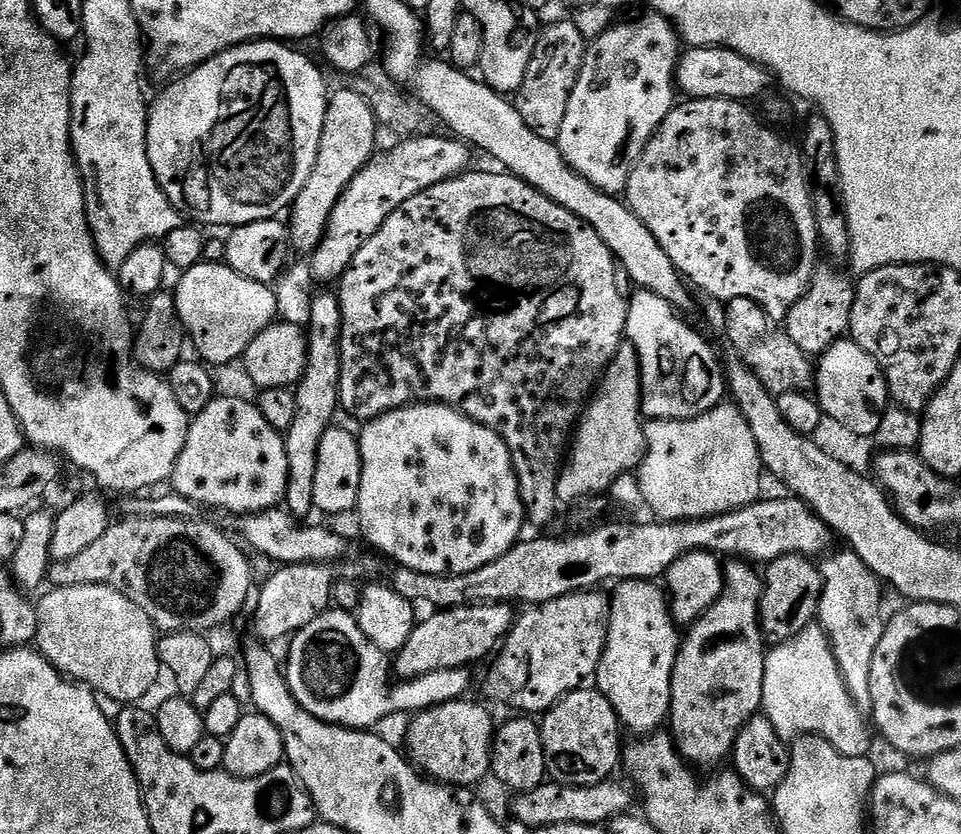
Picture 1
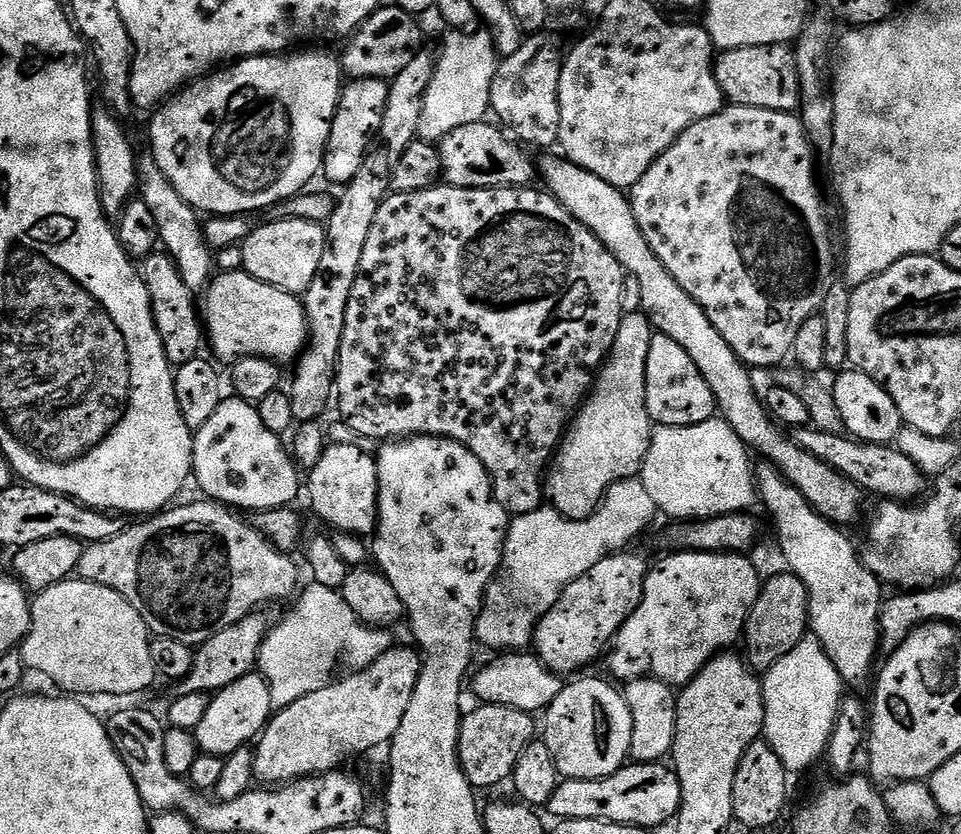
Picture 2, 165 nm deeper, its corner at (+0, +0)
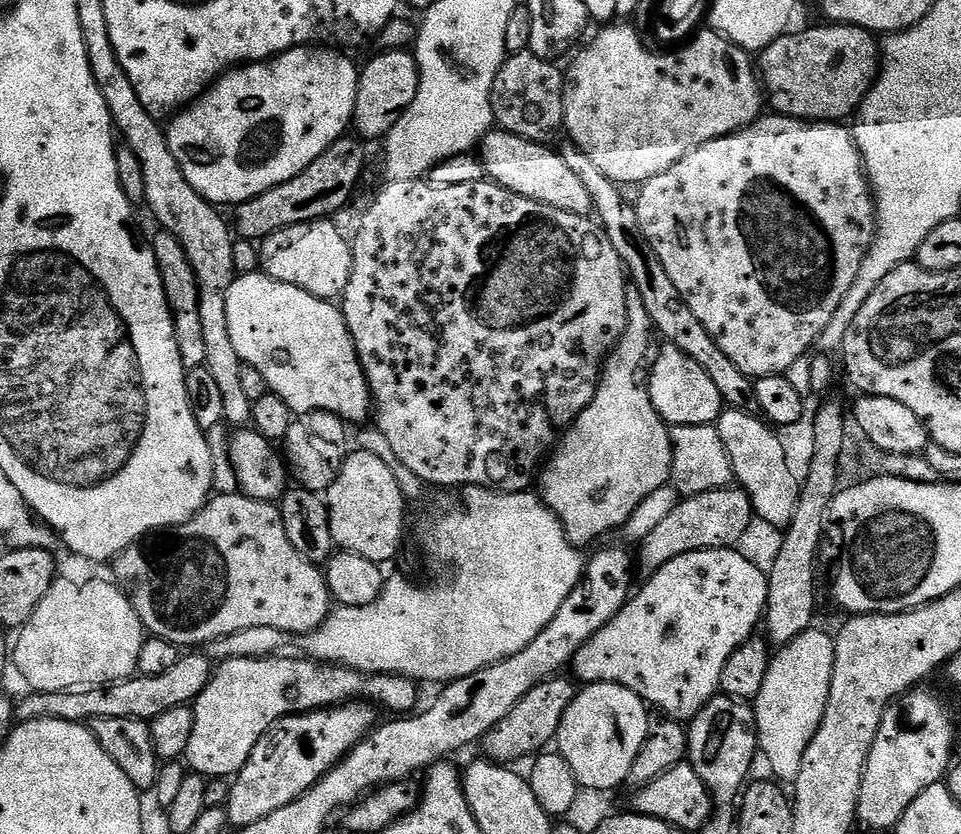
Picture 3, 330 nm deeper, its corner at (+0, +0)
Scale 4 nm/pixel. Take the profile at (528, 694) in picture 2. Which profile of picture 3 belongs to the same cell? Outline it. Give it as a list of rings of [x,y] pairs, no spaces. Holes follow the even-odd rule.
[[[719,548],[682,554],[647,579],[641,588],[639,585],[635,589],[623,610],[580,647],[570,668],[576,671],[575,679],[581,685],[626,686],[626,690],[634,690],[657,713],[691,722],[720,692],[722,666],[726,666],[730,654],[752,639],[761,627],[767,607],[768,577],[736,548]]]

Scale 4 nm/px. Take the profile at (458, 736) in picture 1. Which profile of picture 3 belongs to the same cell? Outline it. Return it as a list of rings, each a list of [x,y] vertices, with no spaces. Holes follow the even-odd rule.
[[[564,678],[543,680],[538,686],[534,686],[534,690],[530,690],[530,694],[526,694],[526,698],[522,698],[522,702],[518,702],[518,706],[514,706],[514,710],[510,710],[510,714],[506,714],[502,722],[498,722],[498,726],[488,731],[487,755],[493,761],[505,766],[511,765],[511,760],[527,761],[545,751],[555,741],[556,731],[562,722],[562,714],[570,710],[570,702],[574,702],[578,691],[577,685],[571,679],[560,679]]]

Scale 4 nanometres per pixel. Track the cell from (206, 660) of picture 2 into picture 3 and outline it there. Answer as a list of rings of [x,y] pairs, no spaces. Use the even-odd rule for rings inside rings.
[[[192,650],[189,654],[181,655],[178,662],[174,662],[171,670],[166,674],[154,674],[153,676],[141,676],[139,674],[127,679],[119,680],[117,684],[101,684],[99,688],[74,688],[71,692],[33,692],[28,696],[19,697],[16,705],[16,719],[25,720],[65,720],[66,722],[88,722],[93,720],[109,720],[110,718],[126,718],[127,720],[142,720],[151,722],[158,718],[158,714],[166,714],[166,710],[174,710],[181,706],[191,705],[200,697],[202,690],[206,690],[208,678],[213,671],[213,661],[200,650]]]

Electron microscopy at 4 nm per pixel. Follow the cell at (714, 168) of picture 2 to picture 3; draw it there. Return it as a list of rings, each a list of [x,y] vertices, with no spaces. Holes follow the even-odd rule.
[[[761,115],[741,132],[731,132],[729,136],[714,138],[698,146],[698,150],[686,154],[682,162],[674,162],[666,174],[647,180],[639,189],[640,197],[634,200],[638,226],[642,226],[642,234],[646,234],[646,242],[650,242],[666,274],[670,274],[670,282],[674,282],[678,294],[682,294],[682,302],[690,306],[694,318],[706,326],[706,334],[718,342],[718,350],[722,350],[742,374],[753,378],[782,376],[794,366],[794,362],[805,359],[809,355],[807,352],[819,341],[822,330],[826,330],[830,318],[834,318],[834,310],[838,310],[842,298],[846,298],[846,290],[854,286],[854,278],[858,278],[868,248],[876,240],[878,229],[872,186],[864,173],[864,160],[860,157],[856,137],[844,127],[840,122],[809,122],[795,120],[793,116]]]

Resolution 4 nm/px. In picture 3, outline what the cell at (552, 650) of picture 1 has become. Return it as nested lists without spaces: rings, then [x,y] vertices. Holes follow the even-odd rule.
[[[729,486],[719,488],[718,490],[710,490],[703,492],[697,496],[689,496],[681,499],[678,506],[674,506],[674,510],[670,510],[670,515],[661,522],[660,525],[646,534],[644,540],[639,541],[640,556],[638,552],[638,564],[645,568],[645,573],[651,574],[666,562],[670,562],[674,558],[678,558],[687,552],[697,552],[698,550],[718,550],[719,548],[736,548],[740,539],[746,533],[746,528],[750,526],[754,519],[751,498],[740,486]]]

